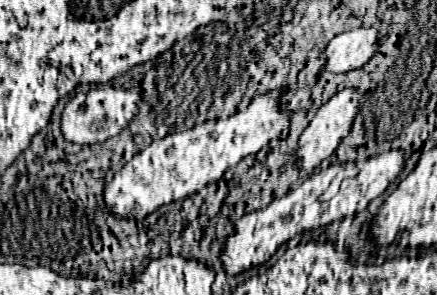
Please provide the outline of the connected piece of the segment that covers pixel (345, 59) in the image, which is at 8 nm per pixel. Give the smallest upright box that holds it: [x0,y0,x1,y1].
[326,27,382,73]

